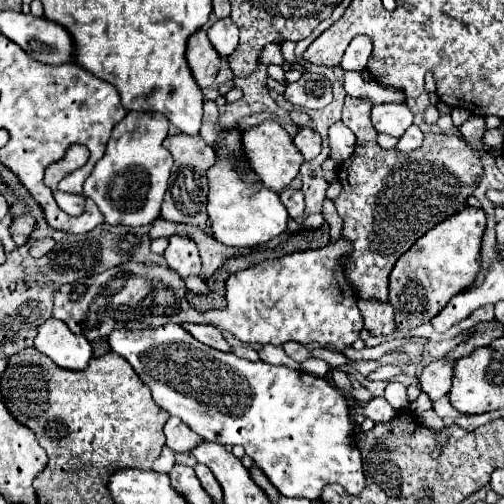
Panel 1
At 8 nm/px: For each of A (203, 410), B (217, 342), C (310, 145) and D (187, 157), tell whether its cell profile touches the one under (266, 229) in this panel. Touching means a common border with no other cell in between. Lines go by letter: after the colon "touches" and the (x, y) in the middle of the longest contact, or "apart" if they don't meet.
A: apart
B: apart
C: apart
D: touches (207, 190)

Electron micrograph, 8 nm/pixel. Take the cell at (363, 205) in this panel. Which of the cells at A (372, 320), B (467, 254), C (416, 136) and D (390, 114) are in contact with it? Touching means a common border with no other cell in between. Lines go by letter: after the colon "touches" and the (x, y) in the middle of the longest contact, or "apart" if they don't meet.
A: touches (372, 299)
B: touches (412, 245)
C: touches (411, 149)
D: touches (371, 120)

